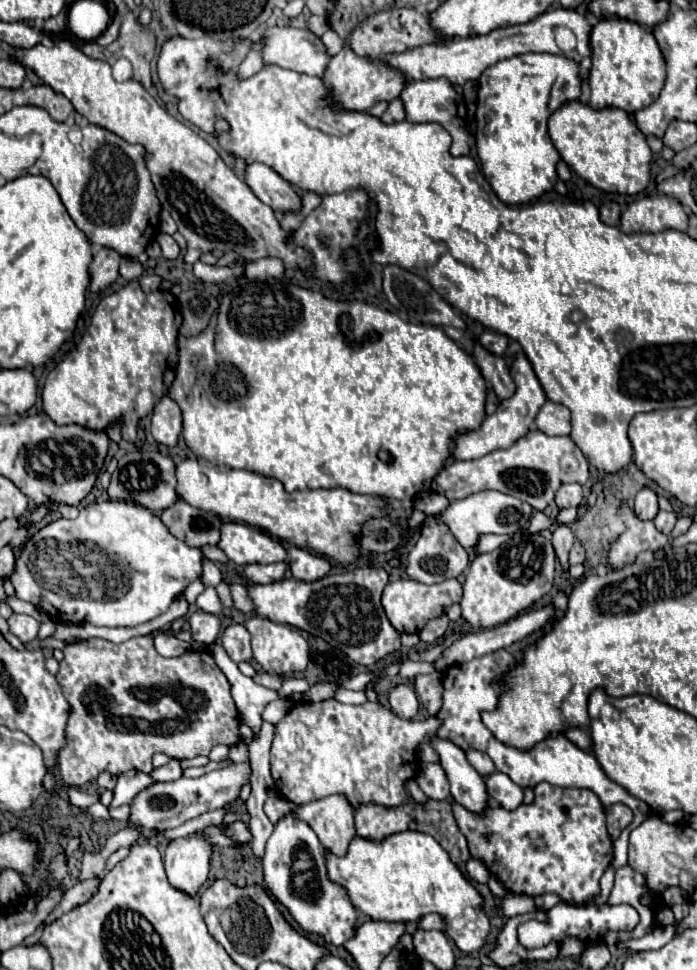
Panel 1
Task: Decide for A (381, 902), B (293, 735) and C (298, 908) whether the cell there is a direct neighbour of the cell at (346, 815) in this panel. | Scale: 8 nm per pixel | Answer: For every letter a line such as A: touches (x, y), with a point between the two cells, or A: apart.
A: touches (346, 852)
B: touches (330, 795)
C: touches (311, 828)

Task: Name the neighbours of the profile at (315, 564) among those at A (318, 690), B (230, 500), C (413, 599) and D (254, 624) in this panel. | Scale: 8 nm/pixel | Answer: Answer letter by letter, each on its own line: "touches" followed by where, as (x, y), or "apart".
A: apart
B: touches (309, 549)
C: apart
D: apart

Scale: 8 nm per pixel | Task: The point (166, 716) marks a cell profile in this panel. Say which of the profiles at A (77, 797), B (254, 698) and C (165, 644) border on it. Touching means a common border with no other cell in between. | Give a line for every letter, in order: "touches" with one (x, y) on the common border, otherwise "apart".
A: touches (74, 786)
B: touches (227, 682)
C: touches (168, 656)

